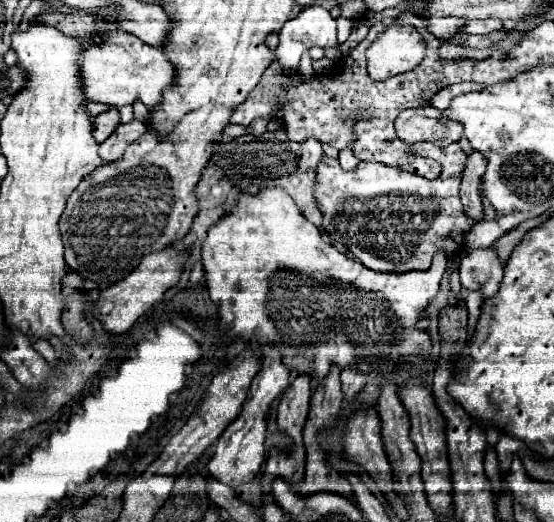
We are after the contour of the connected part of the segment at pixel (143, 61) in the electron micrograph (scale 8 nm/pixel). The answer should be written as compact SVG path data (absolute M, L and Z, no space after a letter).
M108 26L110 38L92 44L80 62L82 72L82 86L84 94L92 102L104 102L110 106L124 106L140 100L150 110L154 106L162 104L162 90L170 88L176 82L176 70L172 68L172 62L166 58L166 54L160 48L148 46L136 36L116 30L114 26Z

